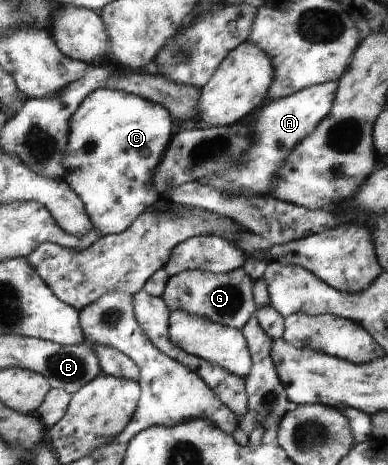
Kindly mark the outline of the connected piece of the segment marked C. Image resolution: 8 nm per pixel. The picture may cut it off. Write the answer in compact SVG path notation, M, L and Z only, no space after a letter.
M105 87L93 90L72 114L71 133L63 160L66 168L63 180L83 200L92 226L101 235L124 233L146 209L159 200L154 188L154 178L160 167L159 162L164 158L167 144L172 143L171 136L173 120L164 106L123 91Z

